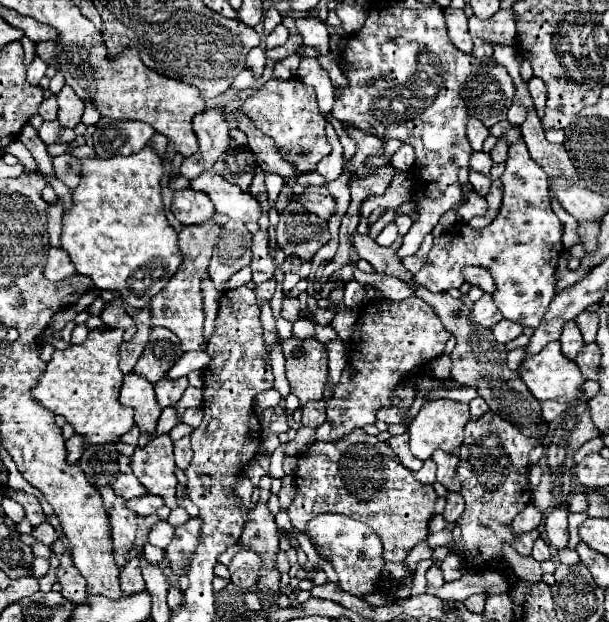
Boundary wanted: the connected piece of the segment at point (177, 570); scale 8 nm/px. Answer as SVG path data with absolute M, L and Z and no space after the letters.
M191 518L183 526L175 528L171 544L165 548L165 556L171 564L173 574L181 576L189 572L191 566L191 556L195 554L195 548L199 546L199 536L201 536L201 520Z

